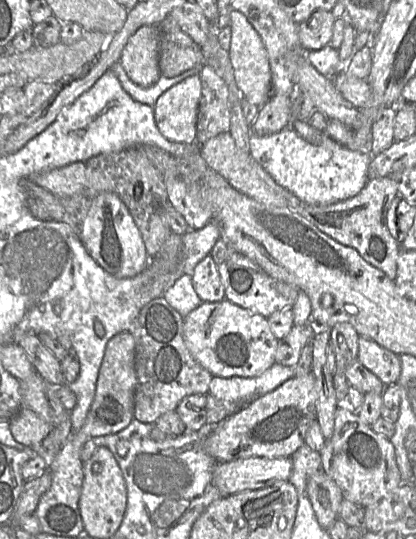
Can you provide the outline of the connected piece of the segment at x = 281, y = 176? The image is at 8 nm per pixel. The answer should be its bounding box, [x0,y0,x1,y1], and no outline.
[249,127,373,205]

